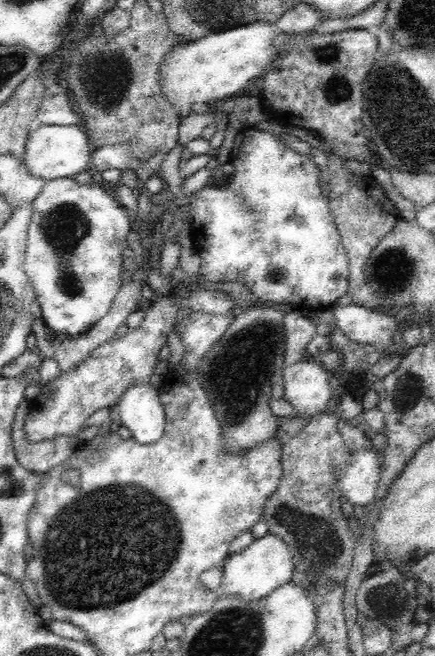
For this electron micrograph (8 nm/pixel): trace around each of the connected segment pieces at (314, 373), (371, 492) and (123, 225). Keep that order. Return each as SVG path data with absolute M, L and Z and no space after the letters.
M307 358L283 365L283 397L293 406L293 412L308 421L326 410L333 396L331 373L315 359Z
M374 447L351 453L346 470L338 480L338 492L352 505L366 507L376 495L380 483L380 461Z
M98 174L90 183L80 184L72 176L46 180L32 202L28 240L25 248L25 274L38 300L46 326L58 334L76 336L86 332L110 310L115 294L121 288L124 250L133 229L125 207L106 193Z

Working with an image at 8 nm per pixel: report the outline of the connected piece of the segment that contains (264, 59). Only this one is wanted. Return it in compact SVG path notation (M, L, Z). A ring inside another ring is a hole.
M258 22L232 28L227 32L211 33L196 41L180 42L167 55L161 69L160 87L182 118L193 104L210 103L217 106L224 98L238 94L250 81L263 76L276 56L272 24Z

